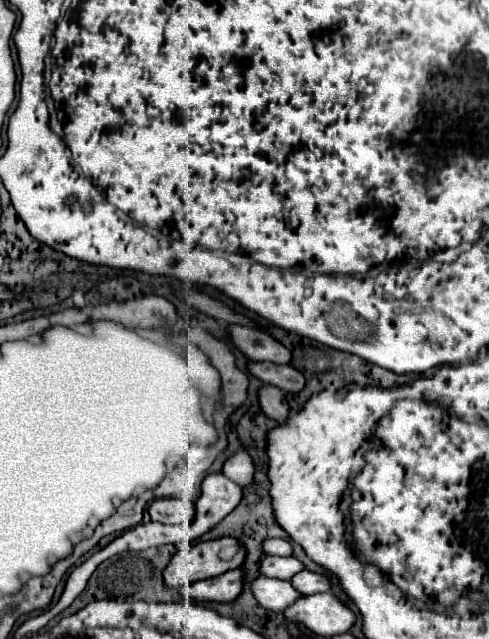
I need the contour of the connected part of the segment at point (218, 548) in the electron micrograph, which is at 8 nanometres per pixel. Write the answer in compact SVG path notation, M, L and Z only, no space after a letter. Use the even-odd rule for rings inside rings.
M222 537L222 539L216 539L216 541L206 541L206 543L198 543L198 545L192 545L192 547L182 547L168 563L168 567L162 571L162 579L164 579L164 585L166 587L174 587L174 589L180 589L184 585L190 585L190 583L196 583L196 581L202 581L202 579L210 579L210 577L216 577L216 575L222 575L230 569L236 569L242 565L244 561L244 555L246 555L246 549L232 537ZM232 547L232 553L226 555L226 549Z

